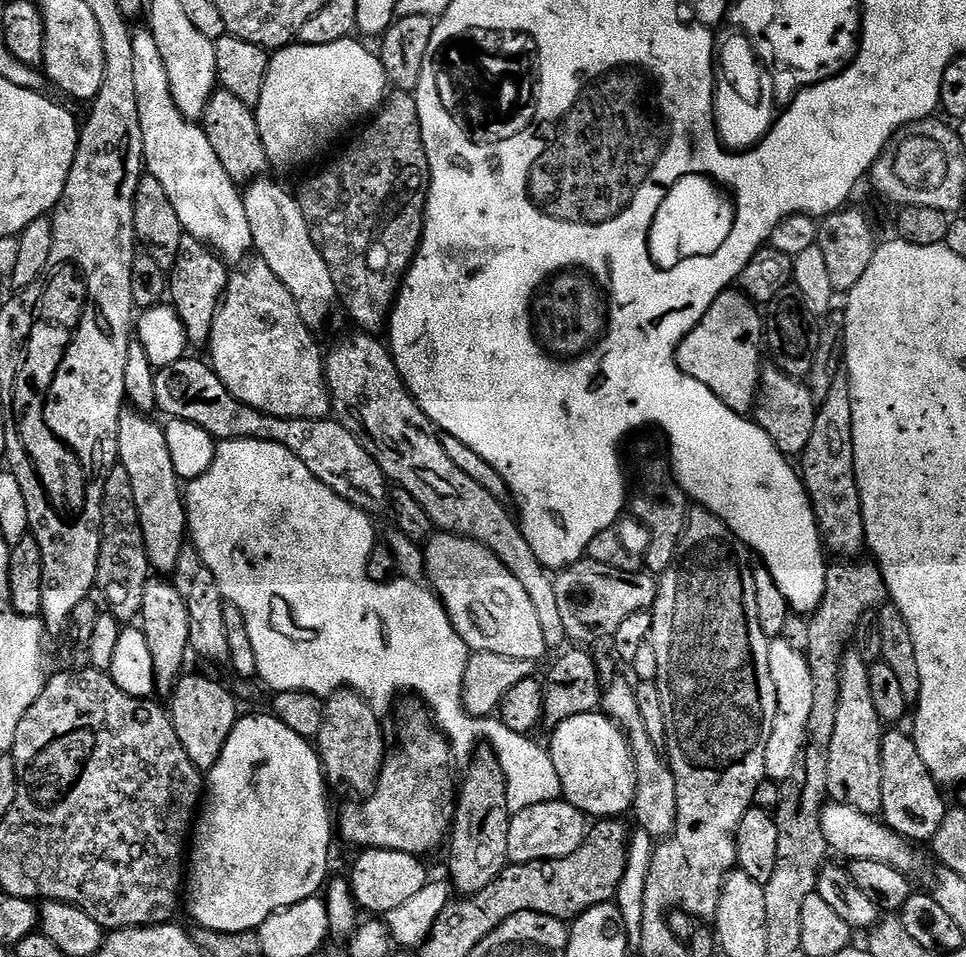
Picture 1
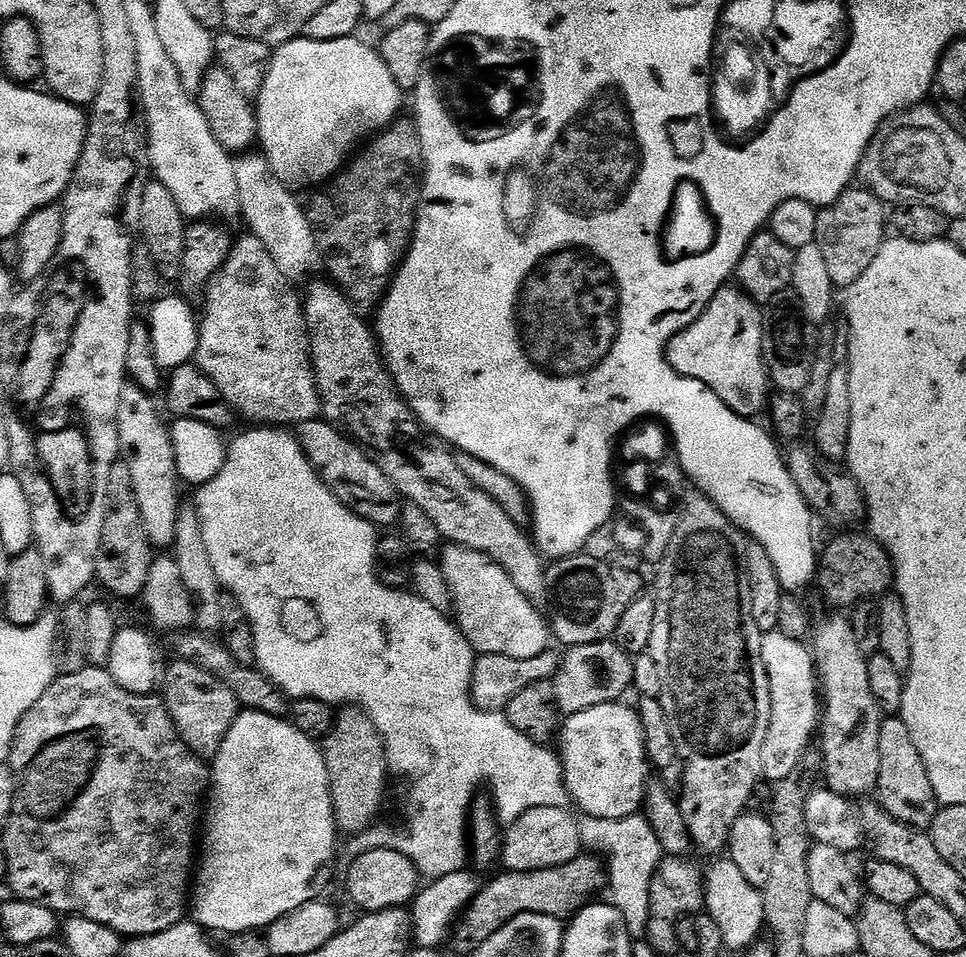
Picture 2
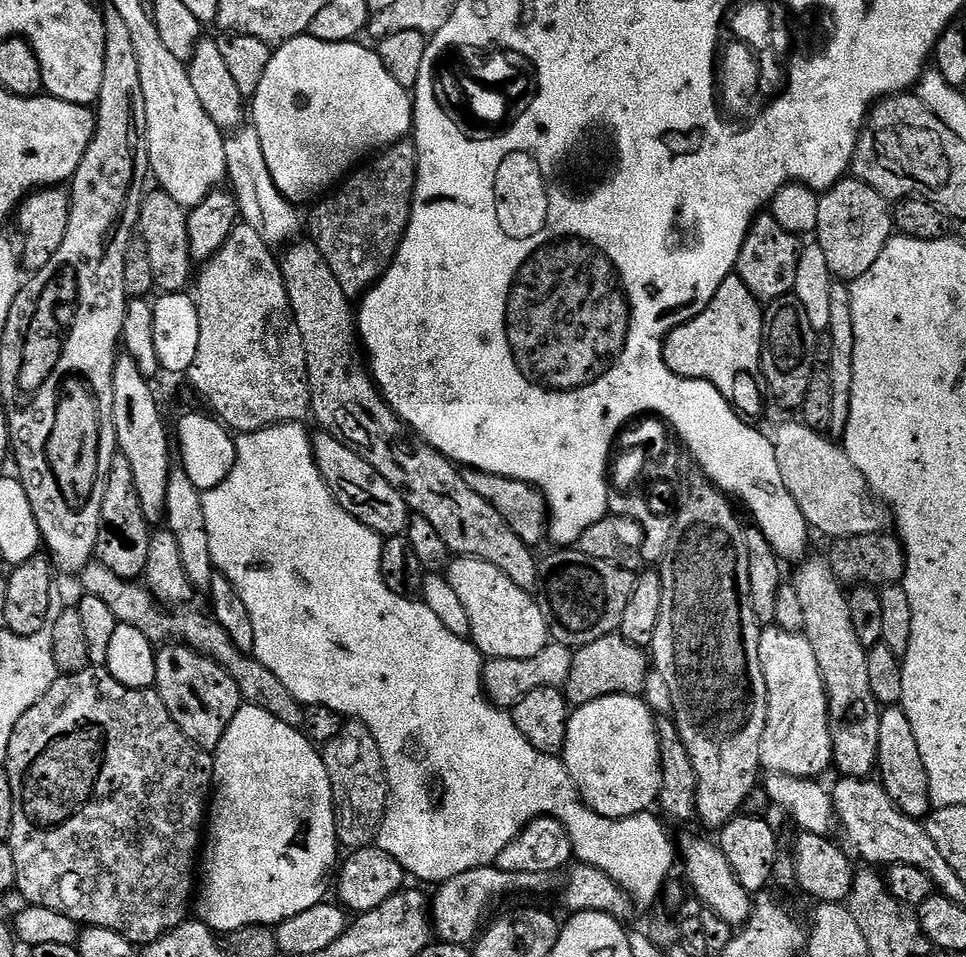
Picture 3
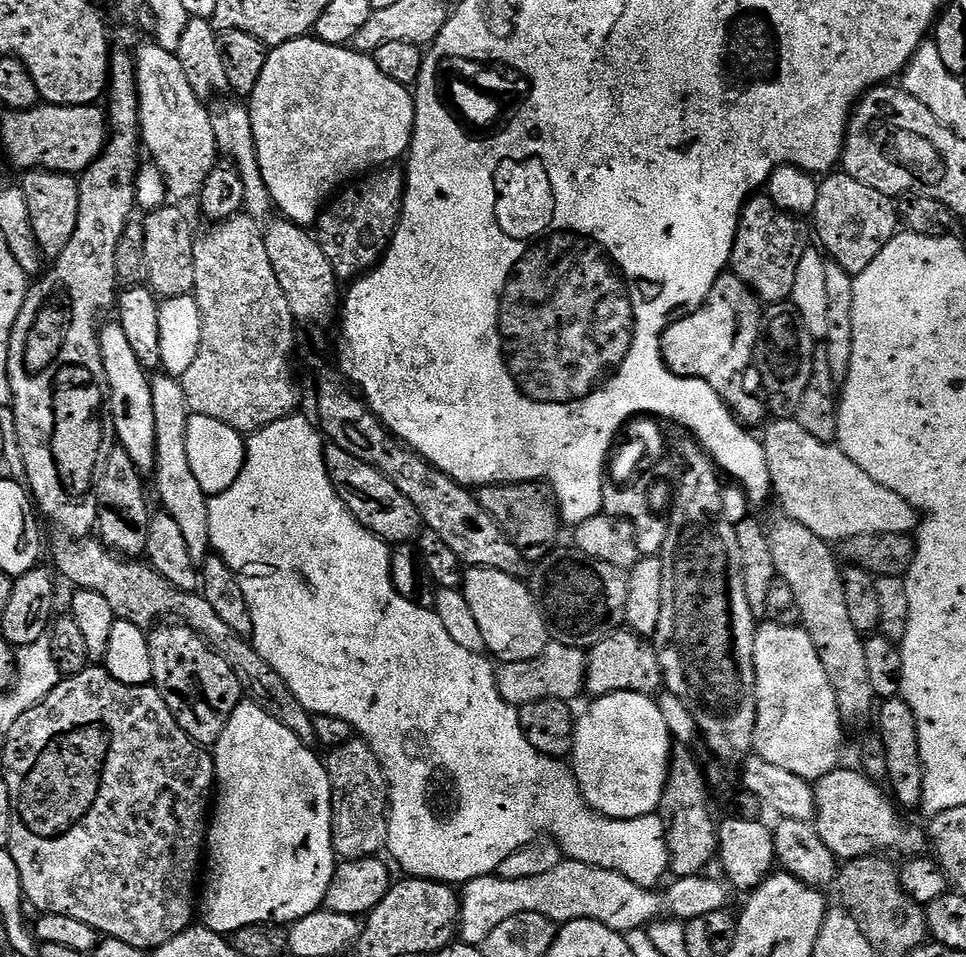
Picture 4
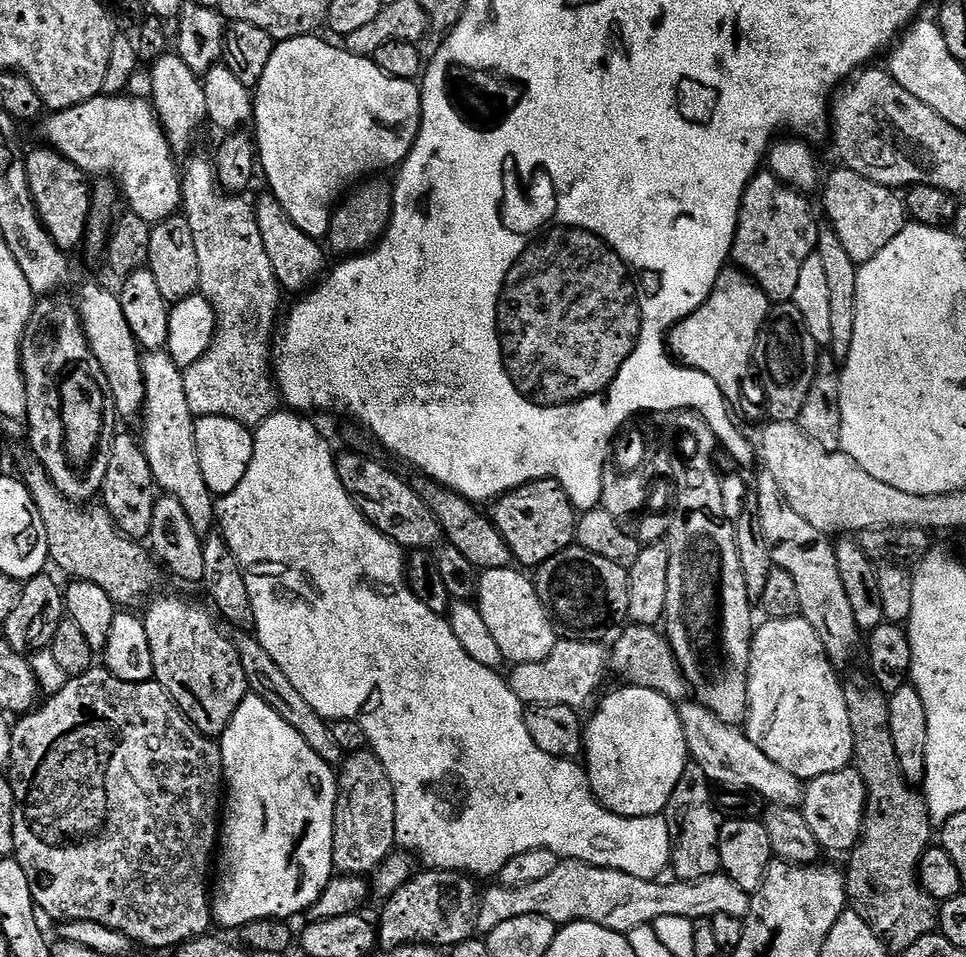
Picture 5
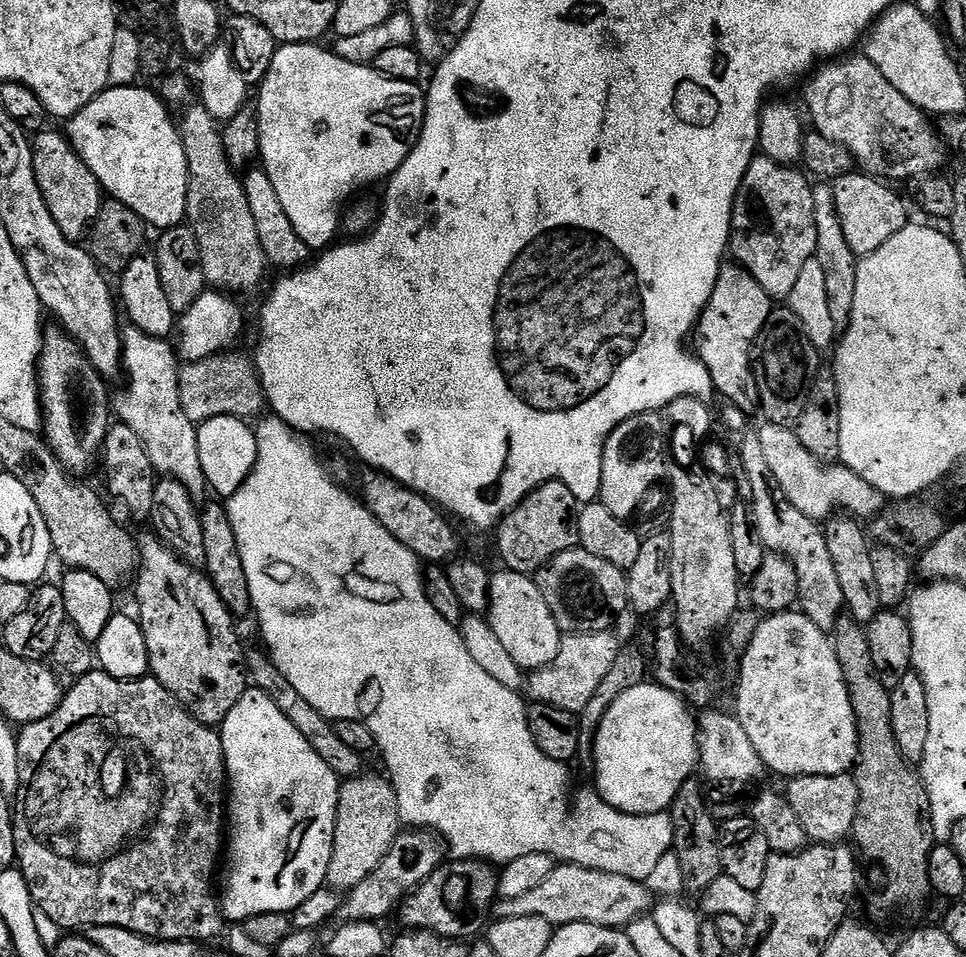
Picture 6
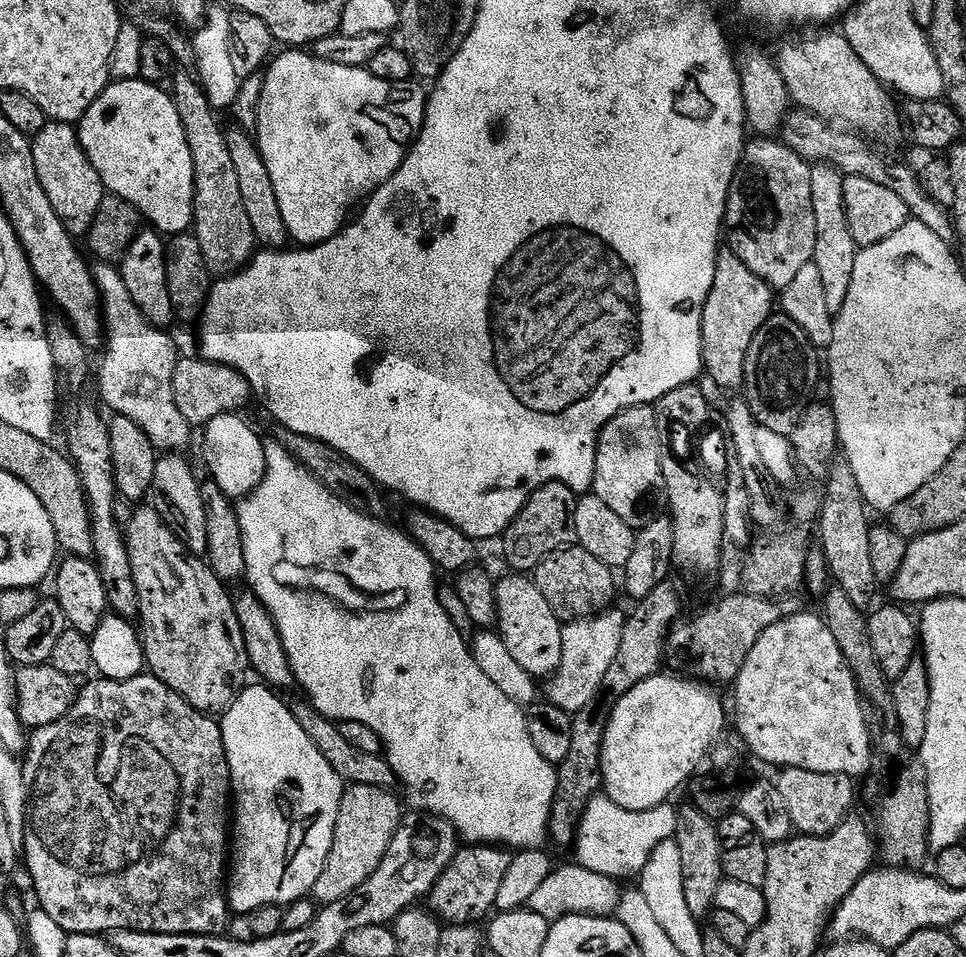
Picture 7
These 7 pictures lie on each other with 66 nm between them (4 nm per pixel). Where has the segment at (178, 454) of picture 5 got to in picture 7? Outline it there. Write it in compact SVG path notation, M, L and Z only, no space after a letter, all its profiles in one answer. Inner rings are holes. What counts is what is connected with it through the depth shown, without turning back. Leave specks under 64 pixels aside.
M100 262L91 269L92 276L96 279L96 289L100 292L100 307L104 318L104 335L102 340L102 349L104 353L100 356L100 368L98 364L98 376L100 372L100 396L104 399L103 407L109 408L109 413L117 416L125 416L130 418L130 422L134 422L139 426L145 434L148 435L148 440L155 446L157 450L164 454L180 454L191 445L194 439L194 428L186 422L186 418L182 418L182 410L178 410L178 402L174 402L174 392L172 390L172 379L174 378L174 370L178 363L178 355L176 356L176 344L168 337L169 333L162 328L155 328L152 323L144 317L142 310L138 310L138 306L134 302L134 298L130 298L130 290L126 290L126 282L122 282L122 274L119 267L112 262Z

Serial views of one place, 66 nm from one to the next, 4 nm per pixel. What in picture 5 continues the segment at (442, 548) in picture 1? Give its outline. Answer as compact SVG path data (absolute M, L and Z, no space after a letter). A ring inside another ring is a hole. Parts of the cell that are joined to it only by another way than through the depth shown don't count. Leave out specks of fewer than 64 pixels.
M519 567L511 568L485 568L479 573L476 581L476 595L474 603L478 611L482 614L482 619L486 622L486 627L490 630L491 637L498 642L498 648L504 655L505 661L509 665L515 666L526 662L542 662L554 650L558 639L556 630L552 626L552 619L546 614L542 602L536 593L536 585L531 575L525 574Z

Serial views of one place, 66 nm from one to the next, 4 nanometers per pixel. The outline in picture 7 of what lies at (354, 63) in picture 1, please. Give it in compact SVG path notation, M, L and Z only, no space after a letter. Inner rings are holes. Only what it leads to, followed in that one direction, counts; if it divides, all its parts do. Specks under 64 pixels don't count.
M284 50L278 56L266 68L254 136L276 187L289 237L300 246L321 244L345 227L352 204L367 201L400 169L424 127L426 92L416 82L386 82L374 78L367 68L338 66L319 60L308 50Z

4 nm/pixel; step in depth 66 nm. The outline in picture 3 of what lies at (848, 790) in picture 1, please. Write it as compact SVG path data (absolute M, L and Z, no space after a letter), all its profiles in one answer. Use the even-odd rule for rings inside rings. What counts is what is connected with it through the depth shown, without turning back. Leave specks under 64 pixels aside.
M823 555L811 556L803 561L805 564L797 570L796 577L791 577L790 583L794 590L798 590L798 603L806 618L802 634L814 649L824 689L828 692L828 721L835 771L840 771L841 777L853 776L862 780L877 771L878 722L882 705L875 700L874 693L870 690L867 665L869 649L858 642L858 634L850 622L850 606L845 587Z

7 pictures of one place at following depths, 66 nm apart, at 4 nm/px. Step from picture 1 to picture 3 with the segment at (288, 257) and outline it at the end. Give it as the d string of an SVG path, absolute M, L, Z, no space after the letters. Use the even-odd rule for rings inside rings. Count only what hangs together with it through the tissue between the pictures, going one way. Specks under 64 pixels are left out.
M255 127L237 128L225 139L224 149L228 167L226 178L237 200L239 219L258 230L258 234L262 234L269 246L284 246L295 241L301 235L300 216L296 213L297 205L285 198L278 186L274 186L274 178L270 178L270 166L266 166L266 157L262 155L262 142Z

